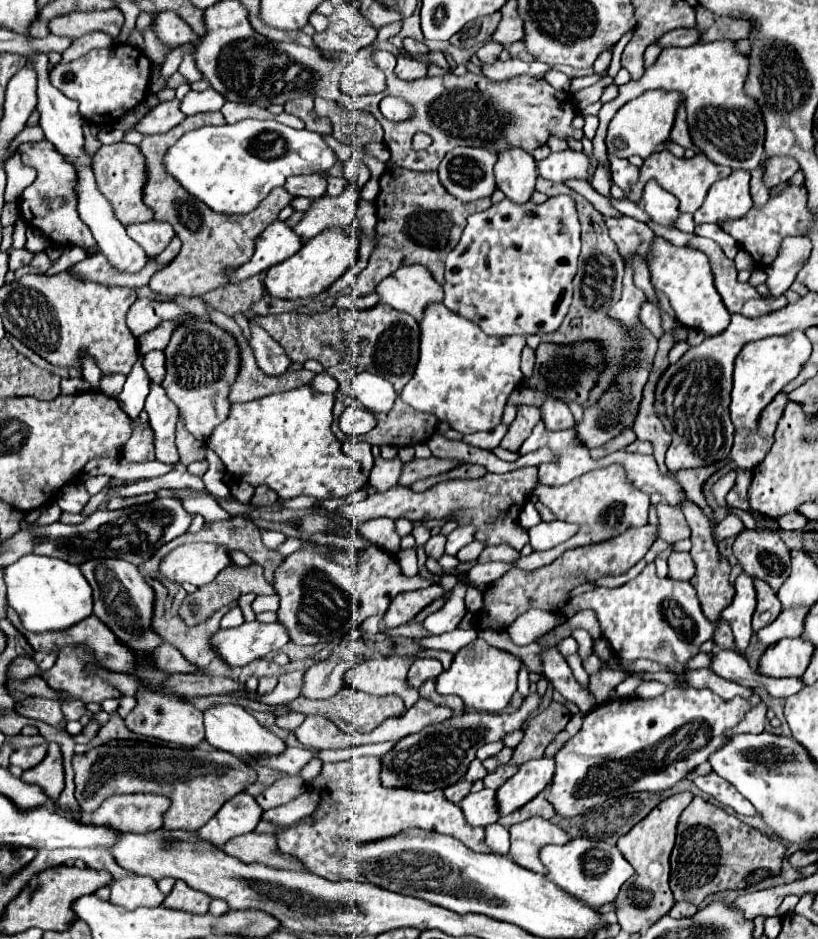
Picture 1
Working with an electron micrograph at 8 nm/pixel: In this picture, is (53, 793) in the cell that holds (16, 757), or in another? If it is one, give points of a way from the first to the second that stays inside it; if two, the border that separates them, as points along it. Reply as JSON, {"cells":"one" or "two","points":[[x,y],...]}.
{"cells":"two","points":[[25,771],[34,768],[35,766],[38,766],[45,759],[48,748],[47,744]]}

